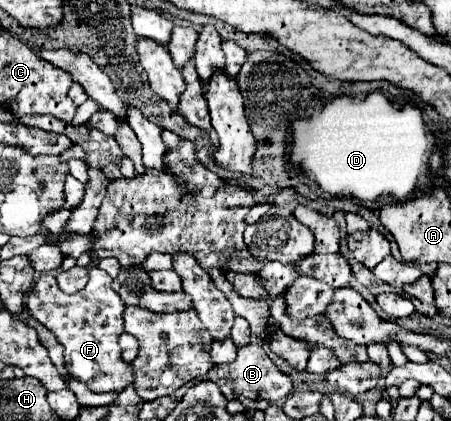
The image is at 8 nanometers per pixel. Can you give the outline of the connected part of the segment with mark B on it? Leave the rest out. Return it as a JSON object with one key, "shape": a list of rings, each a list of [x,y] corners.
{"shape":[[[249,344],[239,348],[235,362],[229,364],[229,376],[227,374],[223,374],[223,378],[217,376],[217,382],[223,390],[223,396],[227,396],[227,400],[247,396],[247,398],[267,398],[269,402],[279,402],[285,400],[293,390],[291,378],[271,362],[271,358],[265,354],[261,344]]]}

